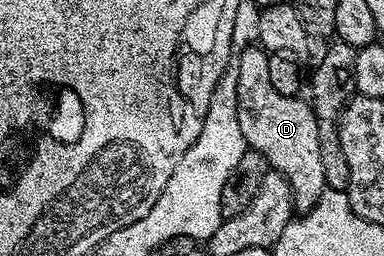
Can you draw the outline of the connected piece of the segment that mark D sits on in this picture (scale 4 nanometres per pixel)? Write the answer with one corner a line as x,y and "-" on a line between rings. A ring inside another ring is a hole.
261,46
244,48
237,53
236,98
240,131
244,133
247,149
264,154
267,165
288,182
294,191
295,209
299,213
309,212
326,188
324,166
320,163
318,120
305,99
285,96
273,88
268,75
269,61
270,56

